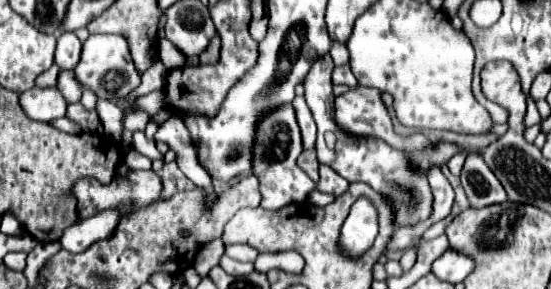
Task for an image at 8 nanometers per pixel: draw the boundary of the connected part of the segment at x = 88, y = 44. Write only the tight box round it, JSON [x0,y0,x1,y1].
[75,35,141,99]

